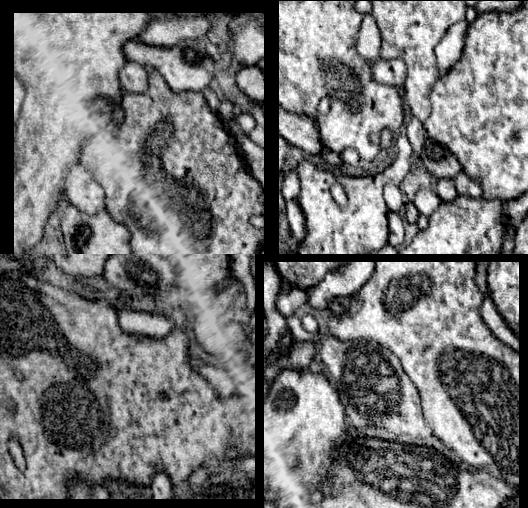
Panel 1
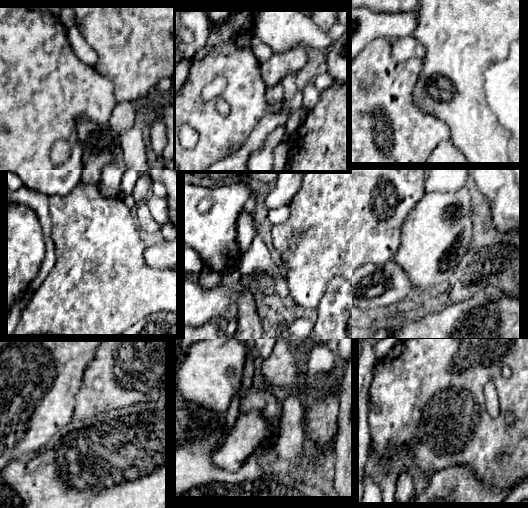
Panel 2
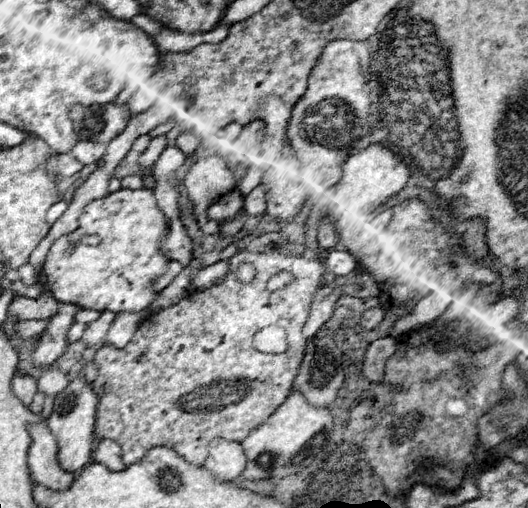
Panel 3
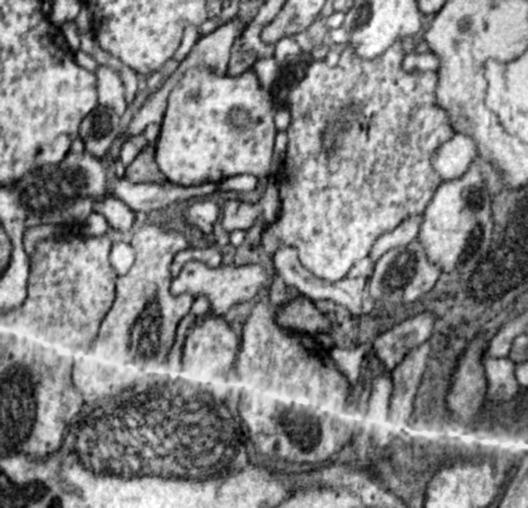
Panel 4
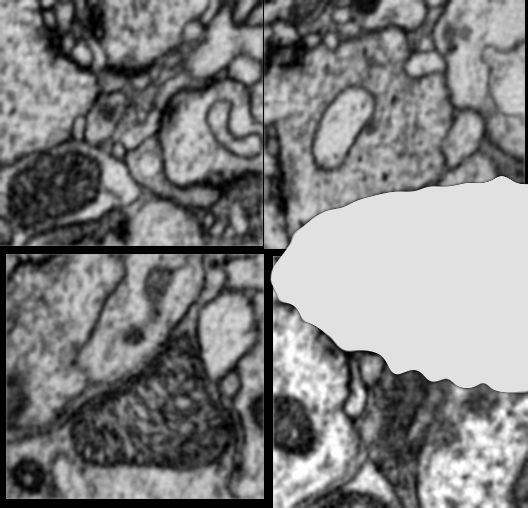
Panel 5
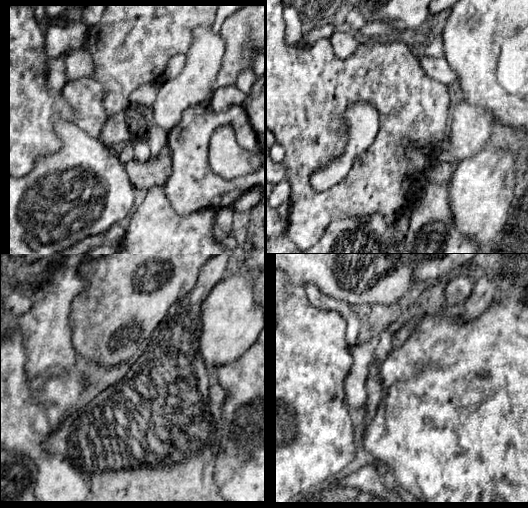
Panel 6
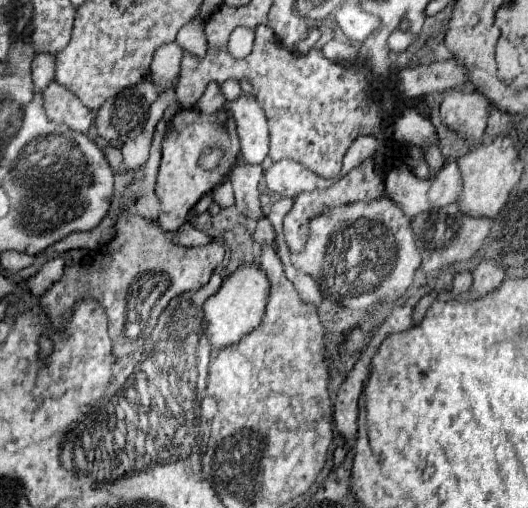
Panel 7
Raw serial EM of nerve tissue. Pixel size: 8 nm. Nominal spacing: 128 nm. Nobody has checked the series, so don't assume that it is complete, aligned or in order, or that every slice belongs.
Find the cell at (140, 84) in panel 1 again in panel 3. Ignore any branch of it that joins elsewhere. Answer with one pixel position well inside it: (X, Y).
(109, 454)

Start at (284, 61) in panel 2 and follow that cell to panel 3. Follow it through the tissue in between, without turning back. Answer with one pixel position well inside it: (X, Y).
(52, 344)

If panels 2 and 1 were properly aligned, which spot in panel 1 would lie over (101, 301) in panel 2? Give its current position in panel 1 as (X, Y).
(428, 320)

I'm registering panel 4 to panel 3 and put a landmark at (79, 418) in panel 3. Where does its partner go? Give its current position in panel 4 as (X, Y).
(373, 36)

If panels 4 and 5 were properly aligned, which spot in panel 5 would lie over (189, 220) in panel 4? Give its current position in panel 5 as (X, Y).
(193, 212)

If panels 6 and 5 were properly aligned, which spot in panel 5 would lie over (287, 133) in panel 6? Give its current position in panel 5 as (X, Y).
(282, 129)

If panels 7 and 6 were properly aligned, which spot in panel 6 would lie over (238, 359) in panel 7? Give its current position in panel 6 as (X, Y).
(238, 352)

